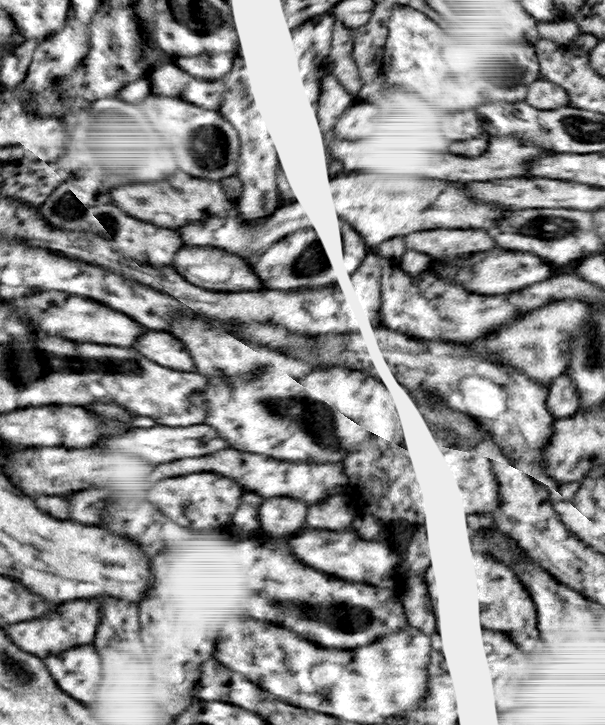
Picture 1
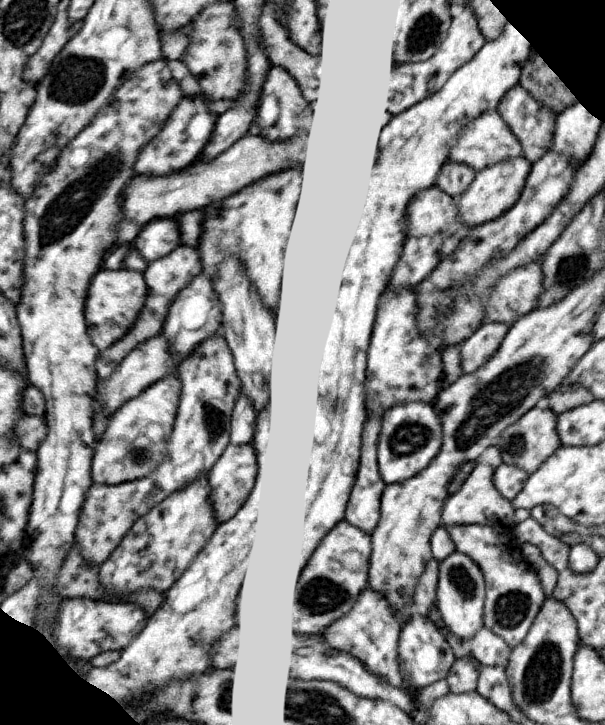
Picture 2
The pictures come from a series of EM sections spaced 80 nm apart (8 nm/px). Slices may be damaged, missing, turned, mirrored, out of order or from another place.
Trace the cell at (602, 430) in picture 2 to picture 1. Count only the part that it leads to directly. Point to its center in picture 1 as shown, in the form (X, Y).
(459, 126)

